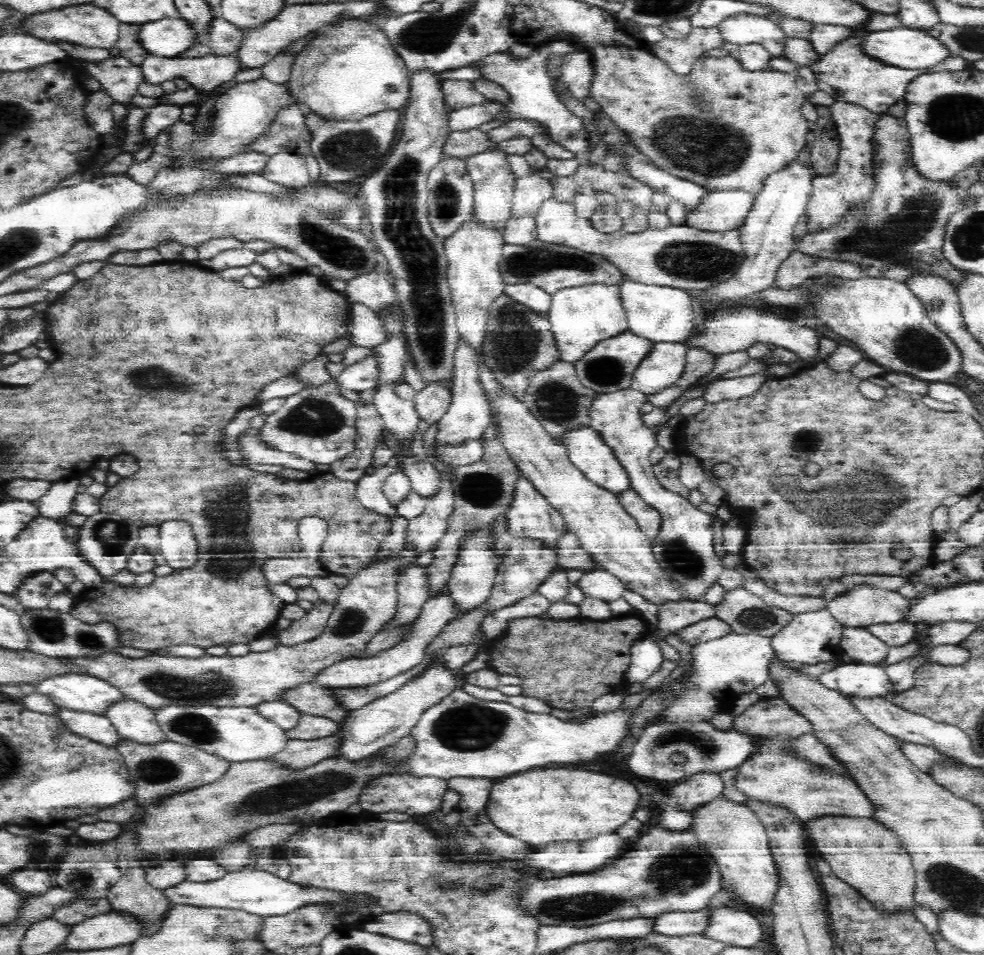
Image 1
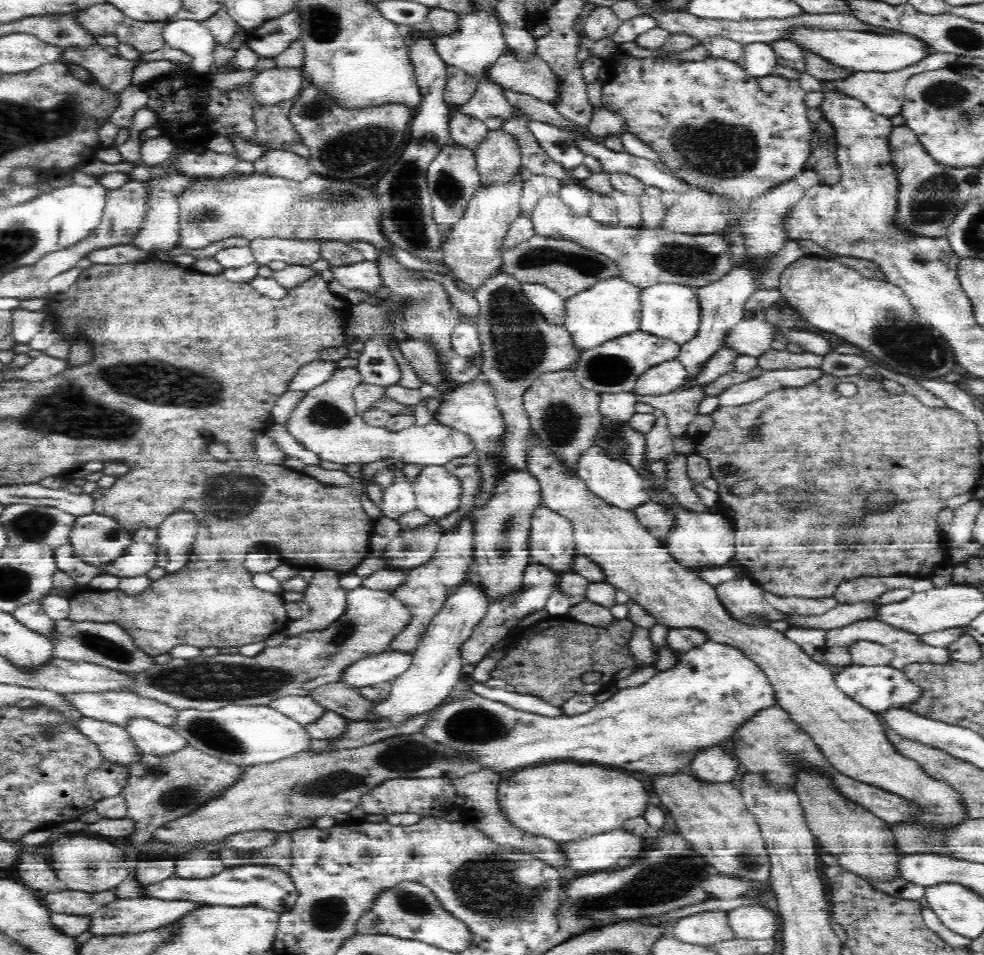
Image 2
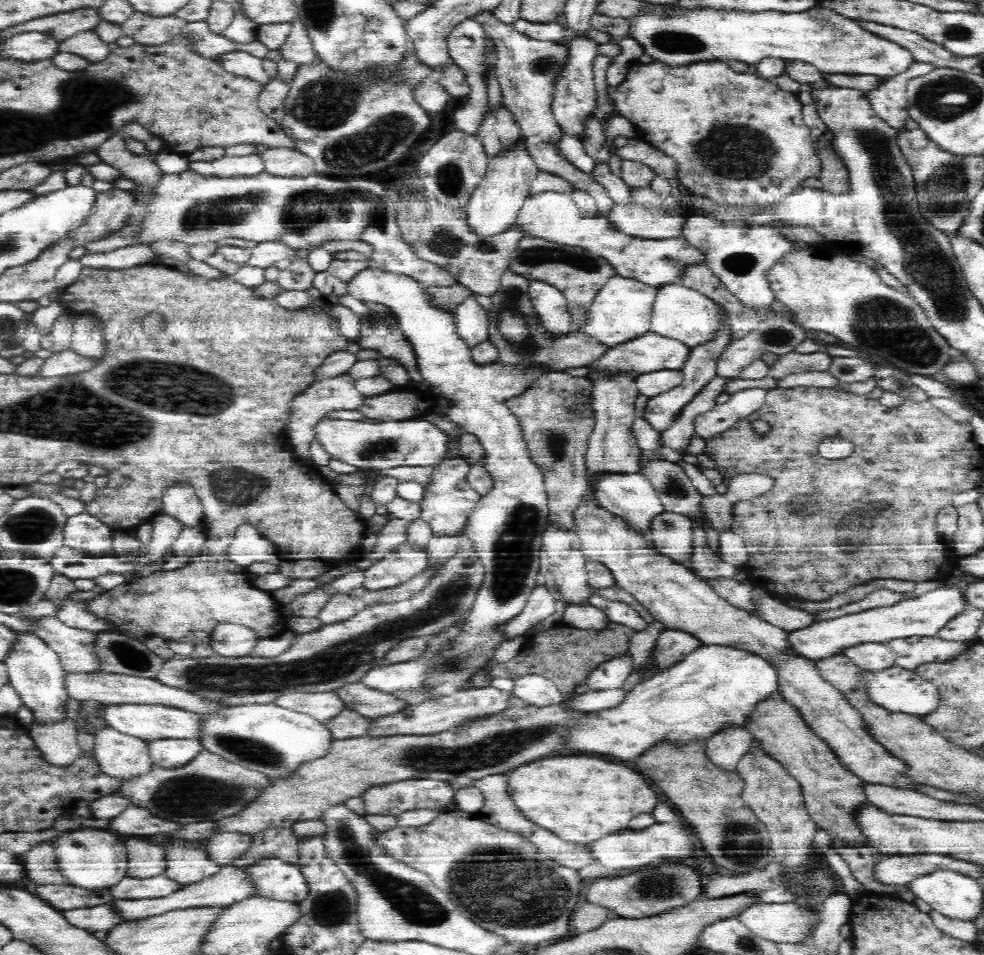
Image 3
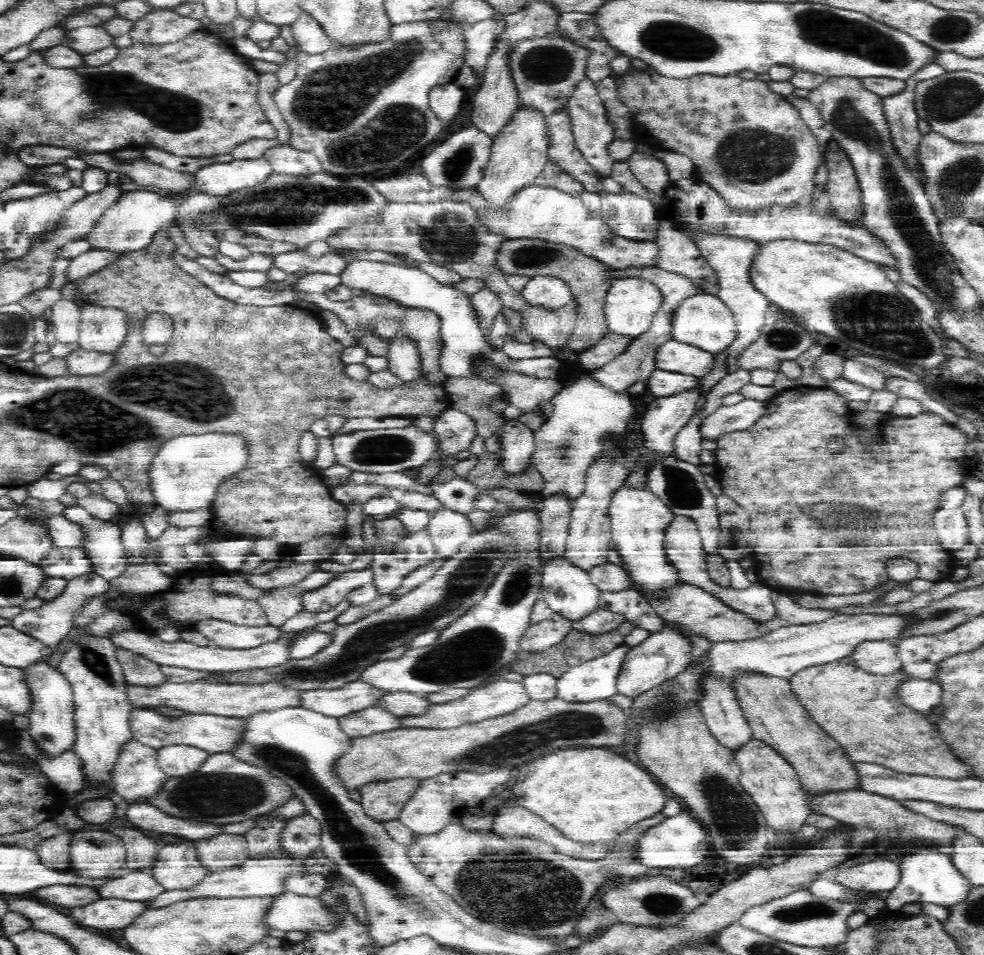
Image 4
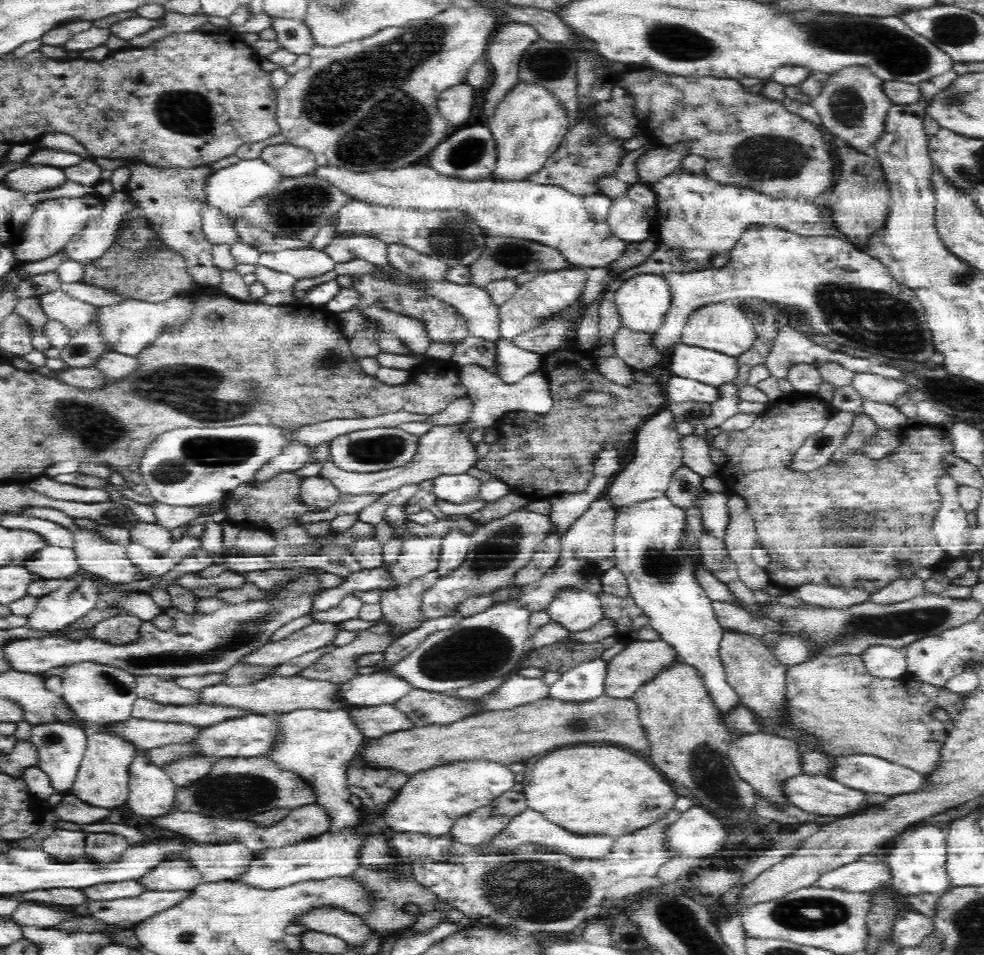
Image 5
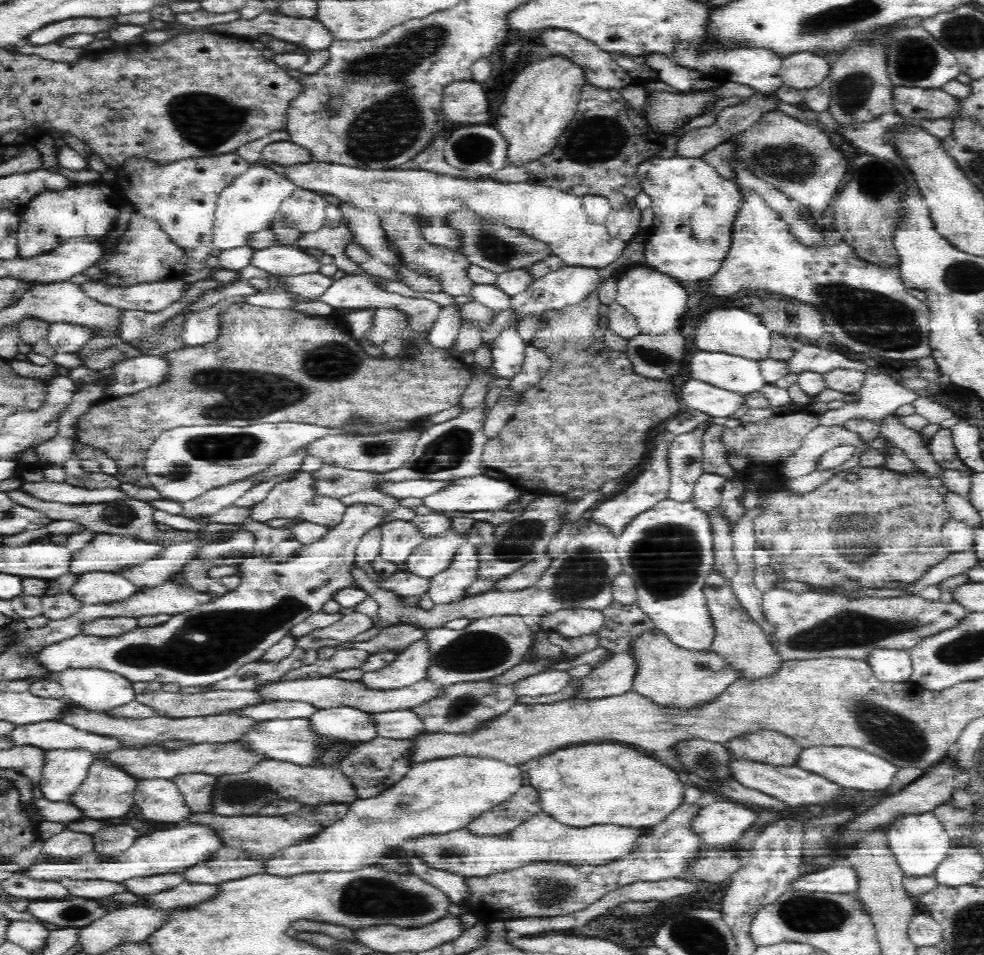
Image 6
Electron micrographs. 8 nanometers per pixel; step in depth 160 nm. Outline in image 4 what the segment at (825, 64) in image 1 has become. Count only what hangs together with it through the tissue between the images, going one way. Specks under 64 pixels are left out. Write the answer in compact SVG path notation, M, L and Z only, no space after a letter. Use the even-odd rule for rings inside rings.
M938 62L931 64L931 66L924 67L922 71L906 81L907 87L903 93L883 97L885 117L887 118L888 128L892 137L893 158L896 158L900 166L904 167L904 170L908 170L912 178L916 179L916 183L920 185L921 190L924 191L927 190L928 175L927 172L923 171L923 163L919 159L919 148L924 134L918 129L918 120L921 118L915 109L915 92L918 84L942 76L942 74L946 74L946 71Z

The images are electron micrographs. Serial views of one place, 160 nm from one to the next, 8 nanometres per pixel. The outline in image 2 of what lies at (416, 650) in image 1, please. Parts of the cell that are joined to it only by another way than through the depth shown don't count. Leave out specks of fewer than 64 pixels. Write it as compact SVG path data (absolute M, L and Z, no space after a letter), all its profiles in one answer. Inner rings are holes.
M388 651L359 660L347 668L343 680L356 689L372 686L378 682L392 682L410 668L412 657L408 654Z

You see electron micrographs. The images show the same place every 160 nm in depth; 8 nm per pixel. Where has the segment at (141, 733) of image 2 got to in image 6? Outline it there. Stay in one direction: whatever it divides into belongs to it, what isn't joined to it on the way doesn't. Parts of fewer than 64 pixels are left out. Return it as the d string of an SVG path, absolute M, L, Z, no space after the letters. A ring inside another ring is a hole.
M186 774L174 777L171 781L177 785L193 814L214 814L215 790L219 778L206 774Z

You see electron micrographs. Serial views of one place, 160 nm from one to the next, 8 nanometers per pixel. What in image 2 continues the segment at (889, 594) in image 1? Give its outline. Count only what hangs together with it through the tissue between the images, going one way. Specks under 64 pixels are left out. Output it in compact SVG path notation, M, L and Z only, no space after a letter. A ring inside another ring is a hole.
M840 603L836 608L825 612L824 614L800 614L796 612L780 612L781 619L786 620L789 626L796 628L806 628L806 629L822 629L825 631L829 631L832 629L840 628L846 626L848 624L852 624L856 621L863 621L866 617L869 616L870 613L874 612L874 610L878 606L874 605L874 603L860 603L860 604L842 604Z

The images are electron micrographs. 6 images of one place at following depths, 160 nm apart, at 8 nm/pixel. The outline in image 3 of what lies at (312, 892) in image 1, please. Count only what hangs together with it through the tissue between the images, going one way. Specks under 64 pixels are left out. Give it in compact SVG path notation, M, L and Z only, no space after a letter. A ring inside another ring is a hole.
M264 859L250 869L258 876L260 895L301 903L310 894L308 879L298 863ZM127 874L118 884L110 886L110 895L112 900L142 900L168 896L176 888L182 887L164 874L142 878L134 878Z

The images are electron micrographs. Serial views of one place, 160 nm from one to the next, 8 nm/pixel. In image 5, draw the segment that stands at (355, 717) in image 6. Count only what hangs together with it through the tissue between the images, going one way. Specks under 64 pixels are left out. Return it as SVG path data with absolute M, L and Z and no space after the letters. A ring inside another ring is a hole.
M304 709L288 712L279 718L287 726L287 739L279 744L279 751L271 760L280 763L284 769L296 770L304 780L311 781L319 789L318 804L328 807L332 817L332 829L352 825L356 820L357 808L348 803L351 794L346 786L346 772L360 746L367 742L360 726L350 711Z

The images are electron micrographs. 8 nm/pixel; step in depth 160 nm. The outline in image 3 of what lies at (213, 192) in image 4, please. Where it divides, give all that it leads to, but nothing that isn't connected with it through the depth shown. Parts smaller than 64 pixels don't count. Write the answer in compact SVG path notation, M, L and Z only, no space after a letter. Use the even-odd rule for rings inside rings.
M261 155L228 156L218 160L189 161L188 170L205 179L254 178L267 170Z

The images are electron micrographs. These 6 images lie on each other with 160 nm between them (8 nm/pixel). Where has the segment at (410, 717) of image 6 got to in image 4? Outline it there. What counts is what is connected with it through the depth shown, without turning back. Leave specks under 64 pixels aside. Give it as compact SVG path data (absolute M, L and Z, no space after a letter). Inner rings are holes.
M375 705L345 716L340 716L340 725L354 740L375 733L404 727L404 720L392 712Z

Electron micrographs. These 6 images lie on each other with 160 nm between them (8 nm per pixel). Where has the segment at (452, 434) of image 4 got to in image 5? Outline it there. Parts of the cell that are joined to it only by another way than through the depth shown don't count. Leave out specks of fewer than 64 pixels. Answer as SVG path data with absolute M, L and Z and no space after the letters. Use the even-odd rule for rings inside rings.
M480 364L460 366L461 383L468 389L468 395L474 403L474 410L465 426L470 432L476 427L495 428L498 420L507 412L528 410L530 412L548 412L552 408L552 395L548 381L540 372L530 374L515 383L506 383L498 374Z

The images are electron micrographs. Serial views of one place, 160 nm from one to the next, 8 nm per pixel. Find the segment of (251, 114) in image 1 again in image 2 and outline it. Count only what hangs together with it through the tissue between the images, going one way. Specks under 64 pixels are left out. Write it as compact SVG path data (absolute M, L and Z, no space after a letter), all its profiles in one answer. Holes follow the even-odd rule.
M276 66L260 71L252 80L255 84L255 100L264 104L276 104L288 100L300 92L308 78L302 67Z

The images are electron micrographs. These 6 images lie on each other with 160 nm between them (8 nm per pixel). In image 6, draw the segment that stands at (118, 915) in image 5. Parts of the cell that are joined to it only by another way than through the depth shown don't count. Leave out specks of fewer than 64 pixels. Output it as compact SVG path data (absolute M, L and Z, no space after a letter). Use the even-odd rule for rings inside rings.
M182 882L178 884L178 888L166 890L162 894L150 896L156 908L172 908L172 906L192 906L198 905L202 902L214 900L221 894L222 888L216 884L190 884L190 882Z

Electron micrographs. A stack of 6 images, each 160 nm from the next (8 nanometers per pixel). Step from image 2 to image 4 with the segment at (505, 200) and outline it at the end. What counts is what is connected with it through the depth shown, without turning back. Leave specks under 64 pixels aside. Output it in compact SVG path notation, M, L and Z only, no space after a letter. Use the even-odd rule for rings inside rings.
M519 103L512 116L493 136L491 159L485 168L483 179L476 185L479 191L494 200L495 204L501 204L518 189L534 184L535 178L540 176L550 159L551 140L551 123L547 120L546 112L536 108L535 104Z

